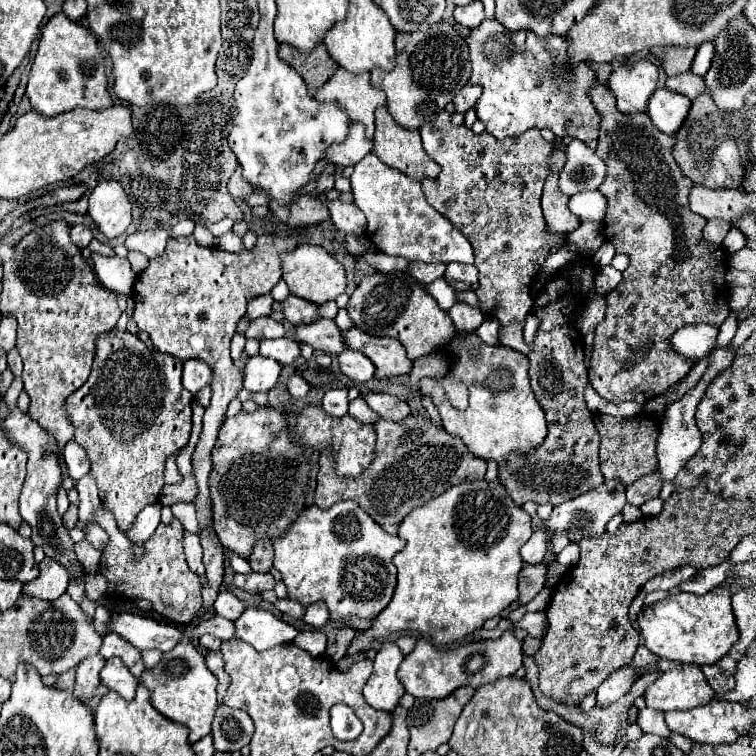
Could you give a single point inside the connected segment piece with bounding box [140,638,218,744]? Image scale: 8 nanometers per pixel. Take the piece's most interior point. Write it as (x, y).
(181, 687)

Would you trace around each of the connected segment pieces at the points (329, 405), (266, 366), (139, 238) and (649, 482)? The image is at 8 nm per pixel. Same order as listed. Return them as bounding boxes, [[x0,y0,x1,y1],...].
[[322,388,348,416],[244,356,282,392],[126,228,168,260],[626,472,662,506]]

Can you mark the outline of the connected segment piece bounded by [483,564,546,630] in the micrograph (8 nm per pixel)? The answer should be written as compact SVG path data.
M524 564L522 570L520 570L520 576L518 576L520 598L508 606L508 608L504 609L500 615L486 620L486 624L484 624L483 627L491 630L498 624L500 618L506 618L512 610L528 604L528 602L544 588L544 578L546 578L546 566L544 566L544 564L536 564L536 566Z

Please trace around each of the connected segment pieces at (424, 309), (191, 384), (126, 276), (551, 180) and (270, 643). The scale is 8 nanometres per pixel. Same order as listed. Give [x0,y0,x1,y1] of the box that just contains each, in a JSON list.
[[346,274,456,360],[182,358,214,394],[92,254,136,294],[542,150,580,232],[236,608,298,652]]

